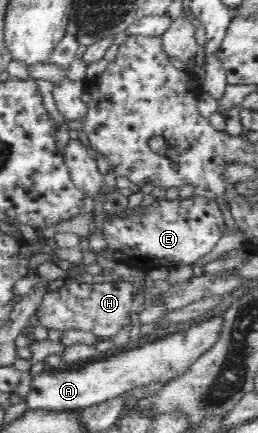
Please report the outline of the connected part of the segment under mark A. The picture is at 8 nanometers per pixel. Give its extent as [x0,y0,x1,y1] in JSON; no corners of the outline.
[24,315,223,413]

